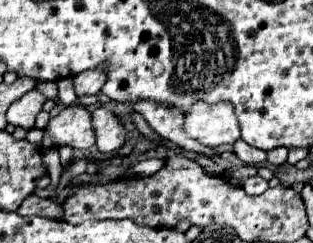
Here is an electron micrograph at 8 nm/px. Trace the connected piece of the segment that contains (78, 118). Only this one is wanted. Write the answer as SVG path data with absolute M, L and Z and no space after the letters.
M68 106L54 118L50 118L44 132L54 140L54 146L70 148L90 148L94 144L90 112L84 106Z

